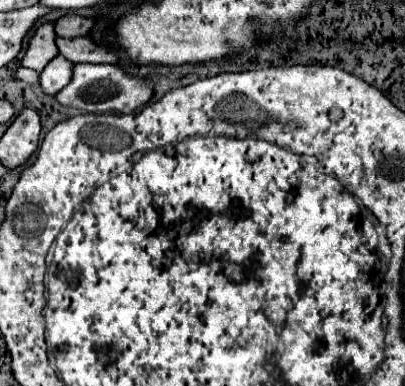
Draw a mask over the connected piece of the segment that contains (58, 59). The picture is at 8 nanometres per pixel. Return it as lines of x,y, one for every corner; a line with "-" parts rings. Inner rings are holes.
55,56
45,70
41,70
39,74
39,86
45,94
55,94
59,92
63,86
69,84
71,80
71,68
73,64
67,62
63,56

